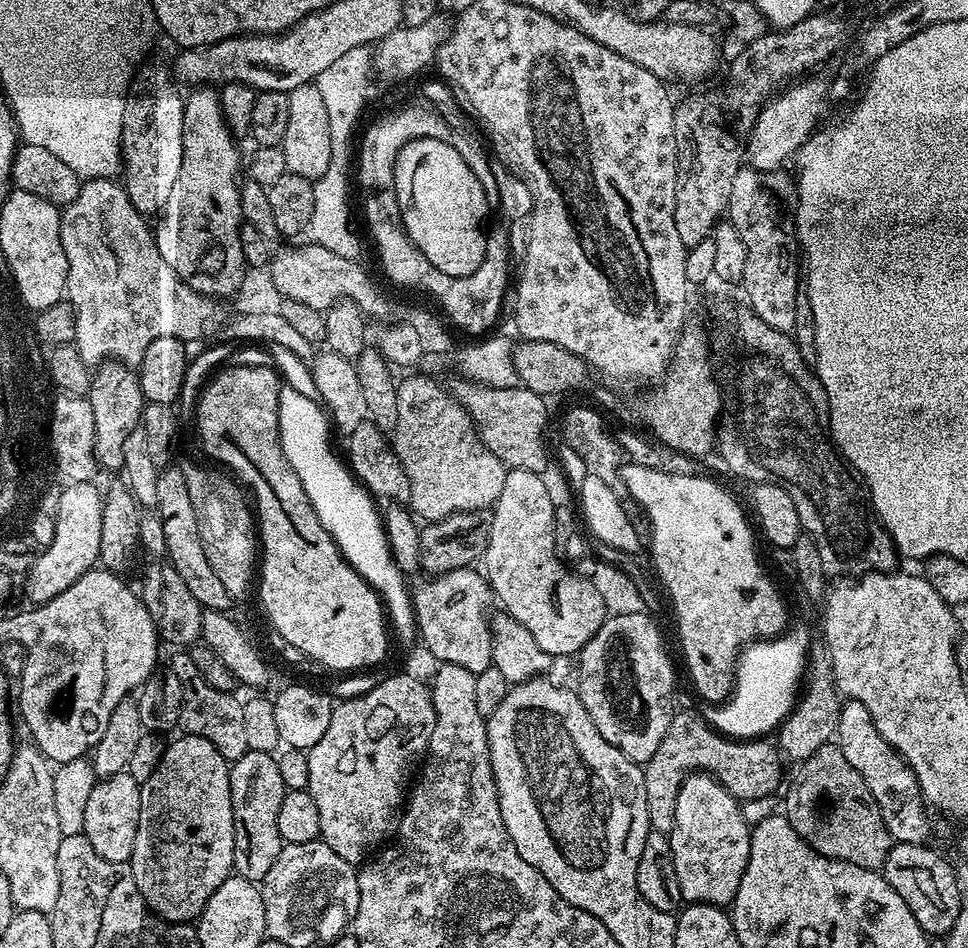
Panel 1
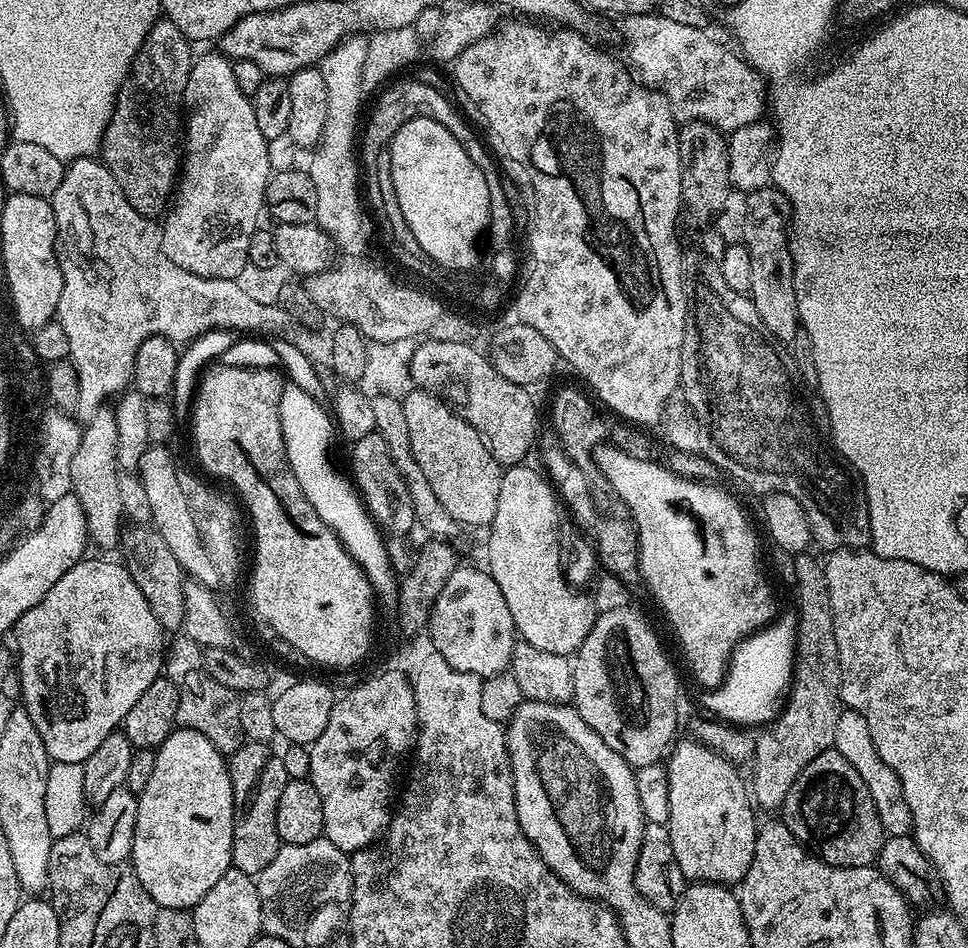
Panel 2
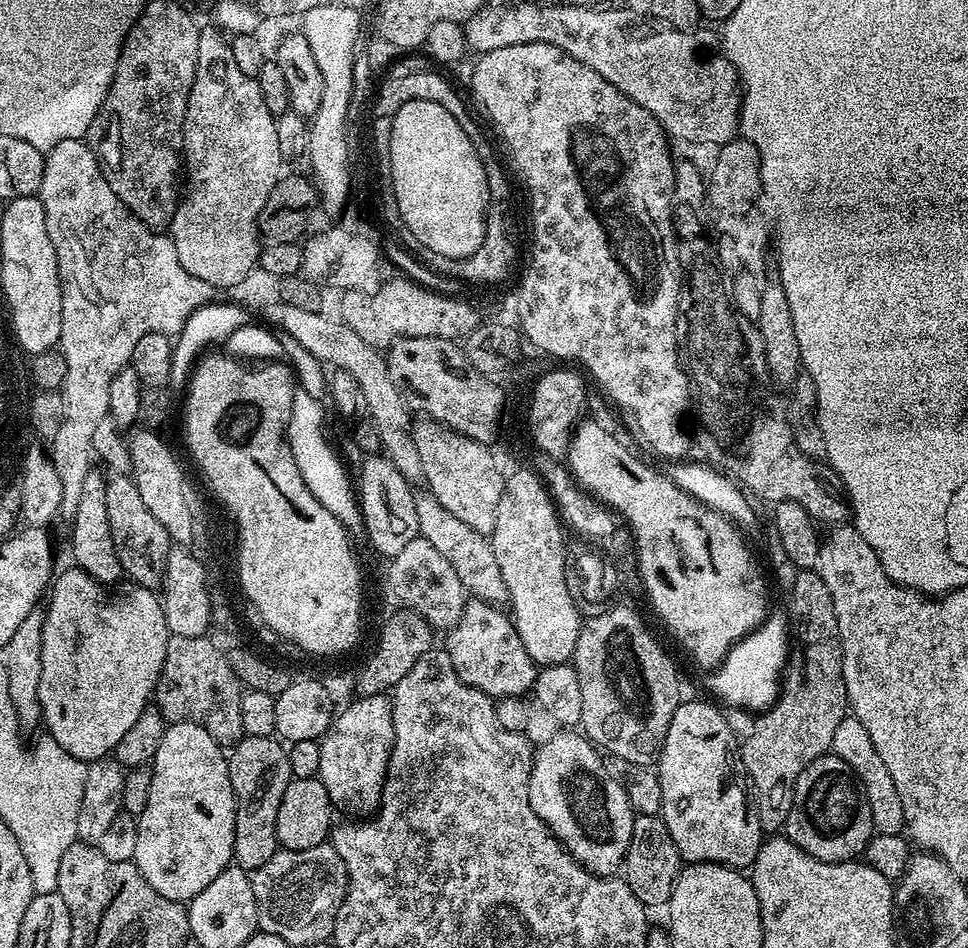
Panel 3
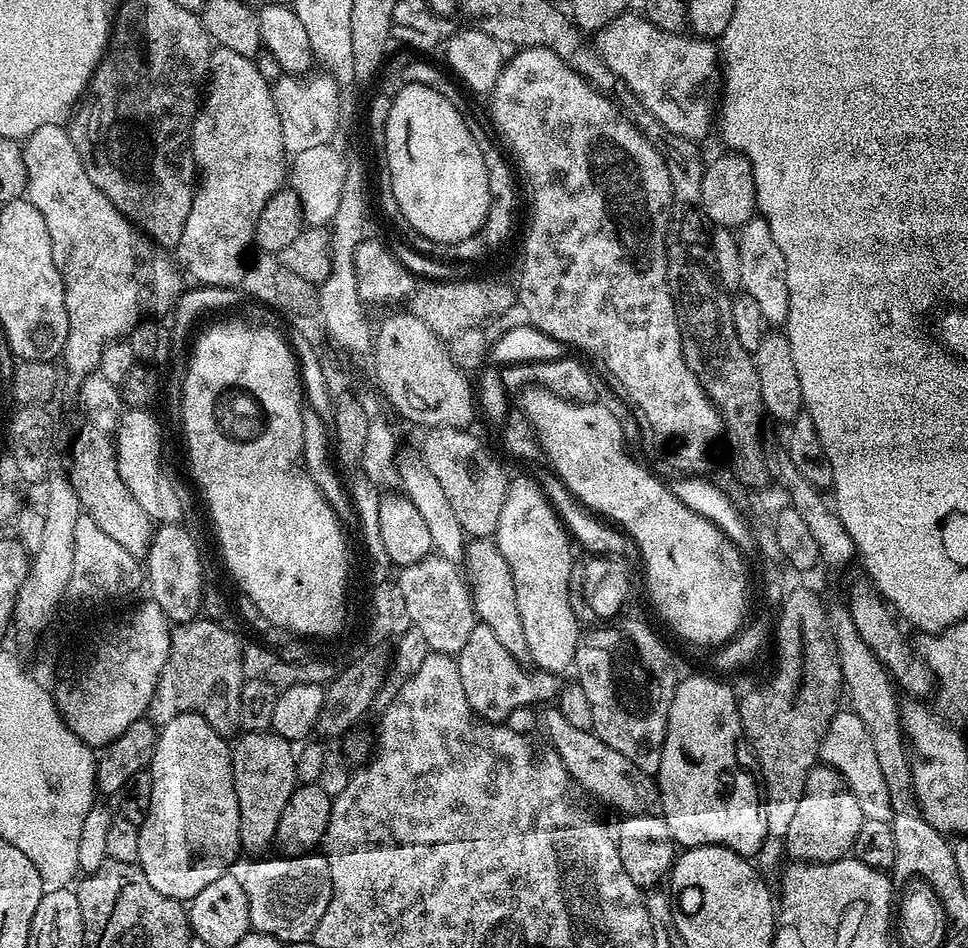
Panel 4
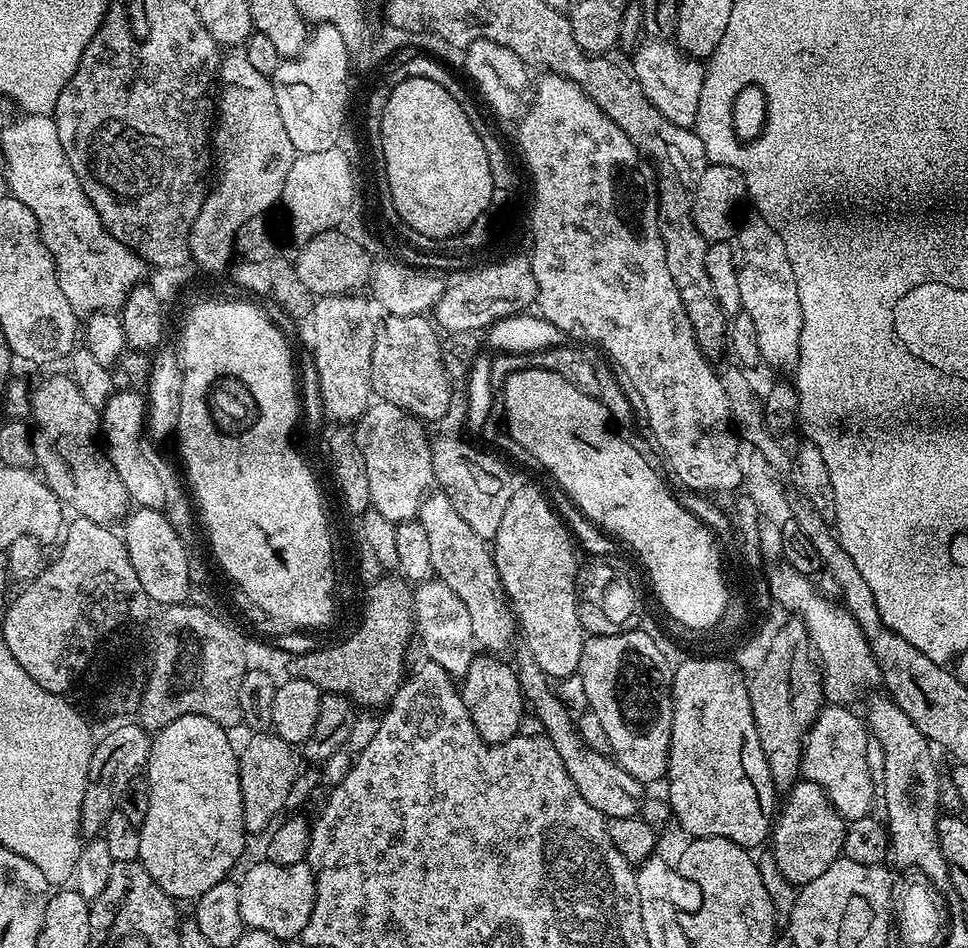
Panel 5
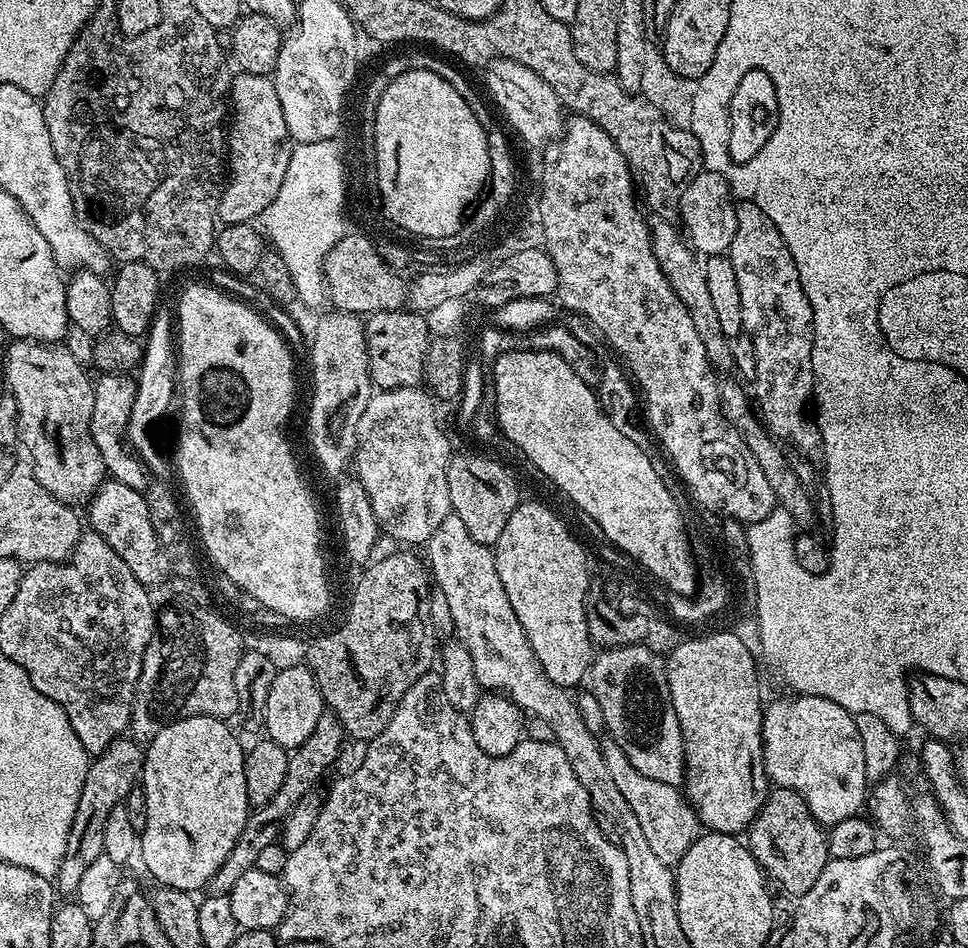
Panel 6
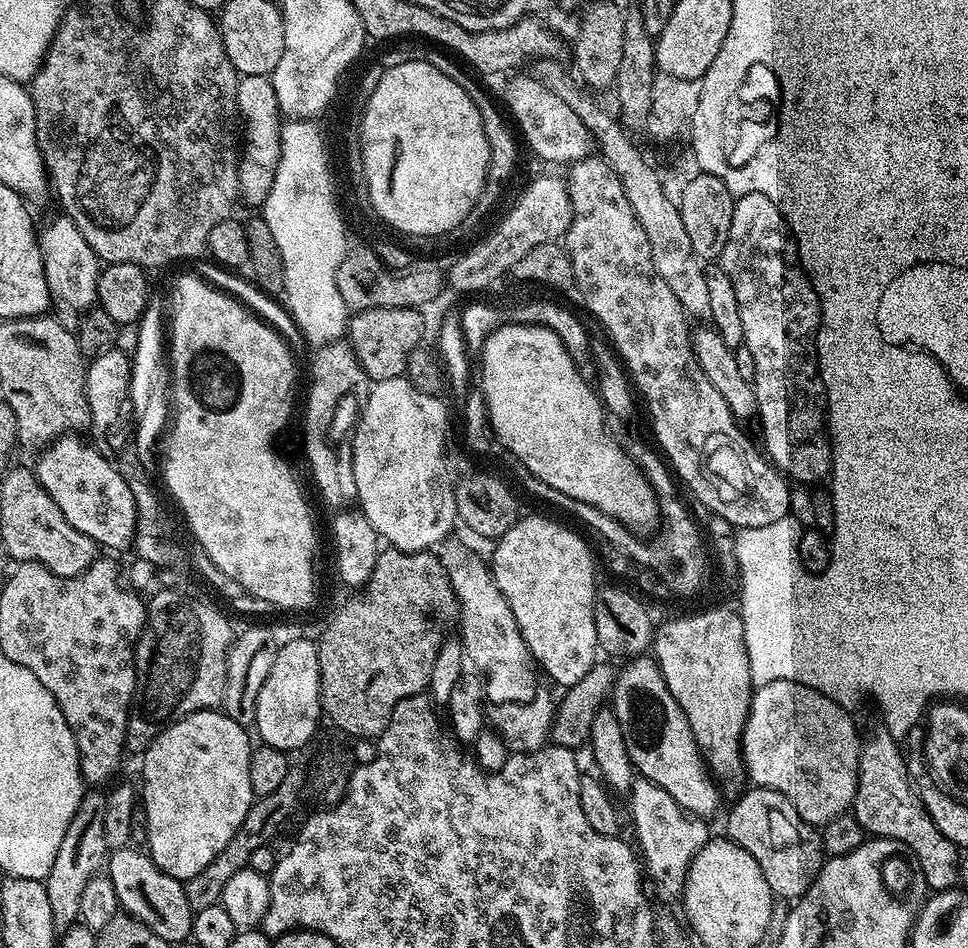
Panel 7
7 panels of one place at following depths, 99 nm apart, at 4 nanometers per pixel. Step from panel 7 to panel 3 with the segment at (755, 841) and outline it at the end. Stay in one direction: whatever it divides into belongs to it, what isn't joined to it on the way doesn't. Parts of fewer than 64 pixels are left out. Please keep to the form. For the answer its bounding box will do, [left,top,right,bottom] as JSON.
[786,754,873,864]

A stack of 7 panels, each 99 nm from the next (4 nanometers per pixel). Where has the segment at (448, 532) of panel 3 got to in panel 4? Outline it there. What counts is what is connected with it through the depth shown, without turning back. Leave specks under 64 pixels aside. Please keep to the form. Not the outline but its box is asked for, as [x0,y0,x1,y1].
[464,538,532,664]

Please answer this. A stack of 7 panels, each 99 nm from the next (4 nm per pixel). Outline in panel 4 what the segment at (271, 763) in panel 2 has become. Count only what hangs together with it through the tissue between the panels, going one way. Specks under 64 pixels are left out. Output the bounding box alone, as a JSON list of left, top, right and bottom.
[231,730,298,854]

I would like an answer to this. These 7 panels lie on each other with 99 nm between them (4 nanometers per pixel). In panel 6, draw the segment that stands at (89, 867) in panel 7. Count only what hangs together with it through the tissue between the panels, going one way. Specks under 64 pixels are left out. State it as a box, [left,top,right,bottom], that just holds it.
[54,738,145,893]

